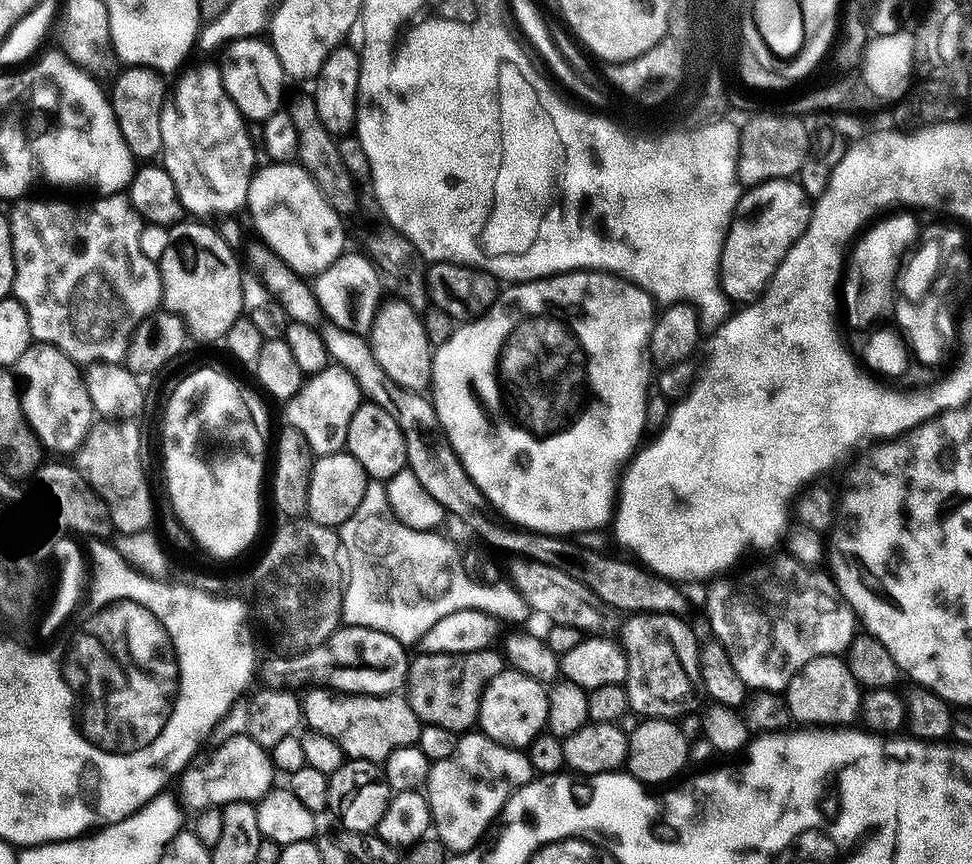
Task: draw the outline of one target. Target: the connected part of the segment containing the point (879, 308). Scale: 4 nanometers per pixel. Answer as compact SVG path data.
M908 210L885 215L871 226L865 227L859 239L851 245L846 260L846 275L842 280L842 312L843 315L844 312L848 315L850 327L871 329L880 322L875 320L880 320L893 311L893 301L897 297L896 279L902 261L922 232L921 225L916 225L916 220L911 215L915 216Z

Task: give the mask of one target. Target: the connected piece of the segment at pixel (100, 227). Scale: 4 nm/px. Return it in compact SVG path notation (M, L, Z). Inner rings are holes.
M100 194L89 204L67 204L64 200L28 200L21 199L11 205L10 223L12 225L12 253L14 254L14 266L16 277L12 283L14 298L28 312L30 318L30 330L33 341L42 344L52 344L62 354L66 354L71 360L75 360L81 366L95 364L118 364L123 361L128 352L128 343L134 334L136 325L141 324L147 316L152 315L161 307L162 297L160 295L160 269L157 261L152 260L144 253L140 245L140 227L142 221L140 215L134 210L134 206L128 201L124 194Z

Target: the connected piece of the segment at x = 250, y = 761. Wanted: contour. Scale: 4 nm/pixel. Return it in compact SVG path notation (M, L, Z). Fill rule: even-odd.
M248 735L230 737L228 741L215 745L208 760L193 762L180 773L178 800L185 809L220 808L230 802L262 799L274 787L274 769L269 749L258 746Z

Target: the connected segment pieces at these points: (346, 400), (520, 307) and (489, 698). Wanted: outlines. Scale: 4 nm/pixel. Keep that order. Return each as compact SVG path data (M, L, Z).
M329 363L326 370L307 377L301 388L283 405L286 424L306 438L316 456L345 451L350 430L350 418L362 403L358 382L339 364Z
M561 272L559 276L549 276L542 280L526 280L523 282L513 283L511 286L505 287L497 296L494 306L490 306L490 310L484 313L477 320L469 320L461 323L457 327L454 334L450 334L450 338L446 338L446 342L435 345L432 353L432 383L430 385L430 399L432 405L436 407L436 417L443 428L446 438L450 442L452 449L458 454L458 458L462 462L462 466L466 470L466 474L470 474L470 478L474 482L474 486L478 486L478 490L482 490L482 494L488 499L488 503L507 523L518 527L528 528L532 532L545 532L548 536L563 536L565 538L576 538L579 532L592 532L595 528L600 528L604 523L611 521L614 516L614 505L618 499L618 485L620 477L633 456L636 455L641 447L642 439L640 435L645 435L646 422L646 404L648 398L648 386L650 377L648 377L648 368L650 369L650 357L648 354L648 343L652 337L652 331L658 319L658 305L652 299L650 294L646 294L637 284L631 284L628 280L623 280L621 276L614 276L610 272Z
M505 670L499 672L484 687L480 699L479 731L484 732L494 742L511 748L527 749L535 736L545 731L548 723L548 688L521 672Z

